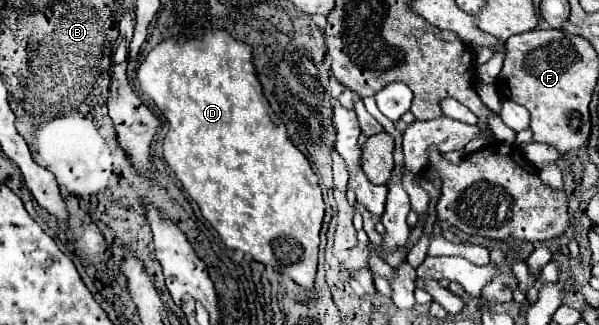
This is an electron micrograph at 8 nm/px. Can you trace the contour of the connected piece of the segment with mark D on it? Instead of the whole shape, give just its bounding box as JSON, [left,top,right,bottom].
[138,29,324,289]

